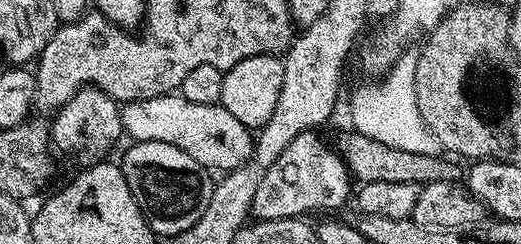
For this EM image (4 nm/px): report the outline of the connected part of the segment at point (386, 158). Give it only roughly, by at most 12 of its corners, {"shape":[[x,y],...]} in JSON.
{"shape":[[354,130],[333,144],[360,185],[455,182],[442,155],[412,154]]}

